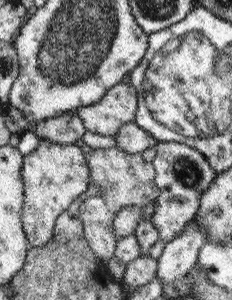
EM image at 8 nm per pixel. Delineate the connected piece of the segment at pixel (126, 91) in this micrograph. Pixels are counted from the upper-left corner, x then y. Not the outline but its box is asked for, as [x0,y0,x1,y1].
[76,84,136,136]

